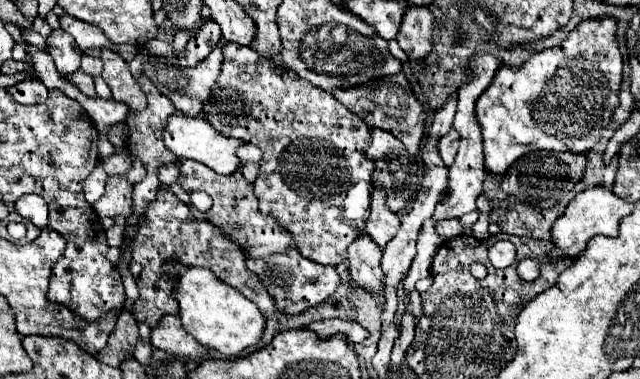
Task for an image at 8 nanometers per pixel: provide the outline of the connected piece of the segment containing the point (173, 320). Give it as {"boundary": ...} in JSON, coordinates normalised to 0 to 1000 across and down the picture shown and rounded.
{"boundary":[[[256,834],[253,850],[238,871],[234,908],[272,945],[319,945],[325,923],[309,908],[284,860],[278,834]]]}

